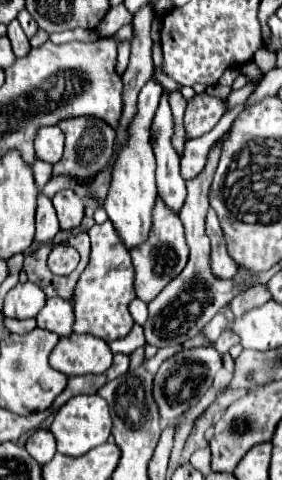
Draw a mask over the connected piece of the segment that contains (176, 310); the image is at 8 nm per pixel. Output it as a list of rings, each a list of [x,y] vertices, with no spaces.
[[[228,131],[210,147],[208,163],[204,165],[204,169],[194,179],[188,181],[188,197],[180,209],[180,219],[184,223],[186,241],[190,247],[190,259],[188,259],[188,265],[184,267],[184,271],[176,279],[172,279],[168,283],[168,287],[162,289],[162,293],[154,301],[148,303],[150,317],[144,325],[144,335],[146,335],[148,345],[166,347],[166,345],[180,345],[180,343],[192,339],[216,313],[220,313],[220,309],[224,305],[228,305],[242,291],[242,287],[234,287],[234,283],[230,279],[220,279],[212,273],[212,269],[210,269],[210,239],[204,229],[206,213],[210,207],[208,205],[208,189],[210,189],[214,171],[218,167],[220,149],[222,149],[226,135],[228,135]]]

